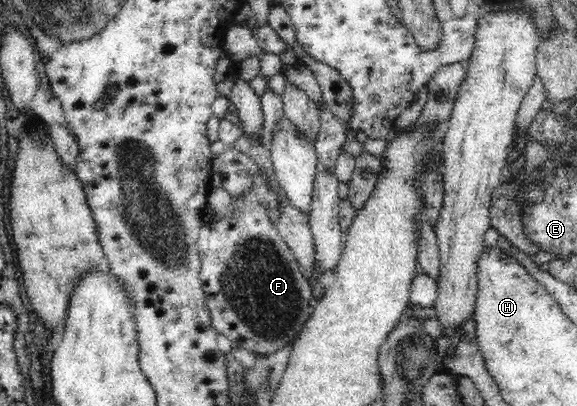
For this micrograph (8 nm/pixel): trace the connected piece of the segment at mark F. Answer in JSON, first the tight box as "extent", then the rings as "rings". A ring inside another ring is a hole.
{"extent":[198,173,314,357],"rings":[[[256,173],[249,190],[233,197],[235,210],[230,217],[216,219],[206,228],[212,235],[198,280],[215,333],[228,337],[232,347],[244,347],[250,353],[268,357],[302,335],[312,314],[306,309],[310,309],[314,295],[292,250],[268,219],[269,175]]]}

